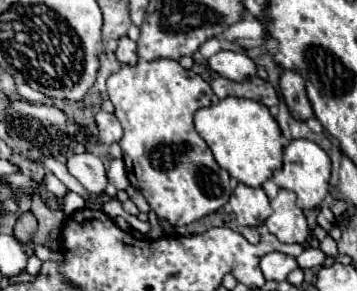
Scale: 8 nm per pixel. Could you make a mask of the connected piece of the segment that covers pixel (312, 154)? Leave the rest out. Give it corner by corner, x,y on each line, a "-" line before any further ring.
296,139
296,141
290,141
288,147
284,147
284,165
282,165
282,169
274,171
272,181
282,189
294,191
298,197
296,205
300,205
300,209
308,211
308,209
318,207
324,201
324,197
328,195
330,169
332,169
330,157
322,147
318,147
316,143
312,143
308,139

